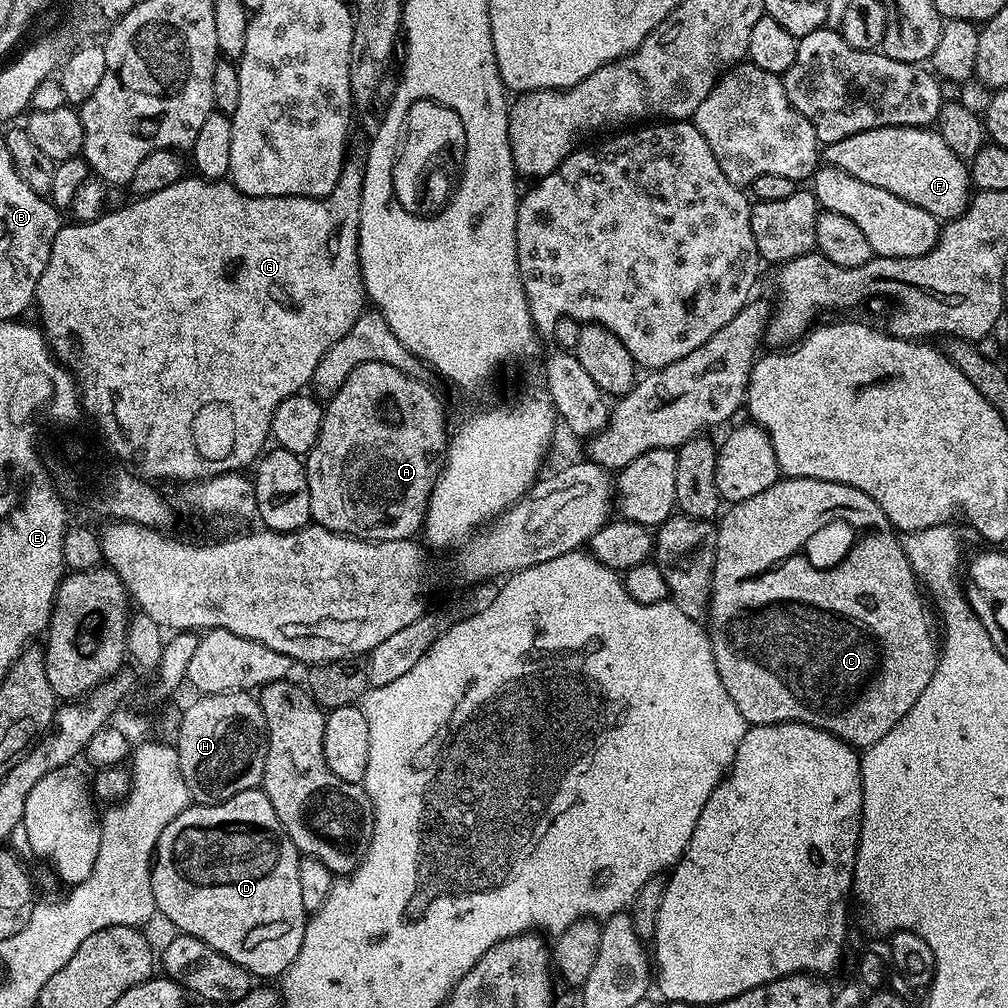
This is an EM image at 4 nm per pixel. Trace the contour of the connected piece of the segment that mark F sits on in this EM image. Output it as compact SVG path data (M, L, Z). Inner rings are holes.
M882 126L881 128L875 128L874 130L862 130L862 134L850 134L850 138L842 138L839 142L830 142L829 144L823 145L822 160L827 167L842 170L846 174L850 174L850 178L858 178L858 182L870 182L870 186L878 186L882 190L894 194L894 198L902 198L906 202L910 202L914 206L926 210L940 222L947 222L961 216L961 214L967 210L968 204L972 201L974 195L974 185L969 165L961 158L961 156L954 154L954 150L950 150L950 146L946 146L946 138L942 138L939 131L933 130L931 127Z

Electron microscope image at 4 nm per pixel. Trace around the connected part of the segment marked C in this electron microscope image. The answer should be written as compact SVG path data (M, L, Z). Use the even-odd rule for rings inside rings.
M781 478L774 486L762 490L762 494L746 498L741 504L733 504L723 513L716 533L716 561L712 575L712 597L708 599L706 631L714 654L714 666L718 666L718 678L722 678L726 694L730 694L734 706L738 706L738 714L742 714L749 726L813 724L815 728L834 734L853 748L863 750L878 742L878 738L890 734L890 730L894 730L894 726L906 718L910 706L918 702L922 690L926 690L930 678L934 678L941 645L938 643L937 629L936 632L932 629L934 616L928 613L929 601L912 573L900 541L901 537L874 498L862 494L862 490L854 486L814 478Z

